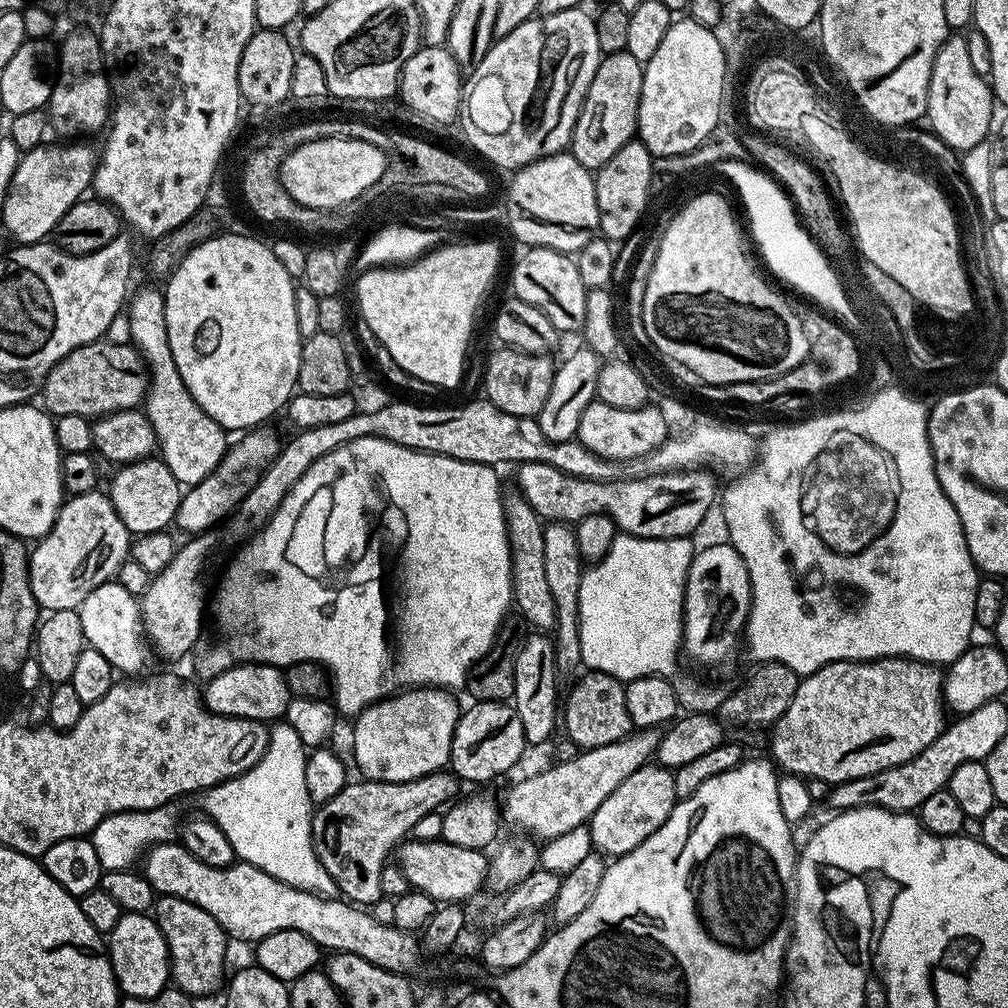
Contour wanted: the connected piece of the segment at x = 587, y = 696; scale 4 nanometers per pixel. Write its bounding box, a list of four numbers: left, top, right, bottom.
[562,671,634,750]

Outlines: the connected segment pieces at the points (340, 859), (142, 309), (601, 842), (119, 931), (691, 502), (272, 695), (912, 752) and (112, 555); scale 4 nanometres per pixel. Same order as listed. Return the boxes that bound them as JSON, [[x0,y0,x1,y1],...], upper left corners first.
[[312,770,462,906],[126,287,230,485],[590,766,677,858],[106,912,170,998],[516,462,718,540],[203,664,294,722],[771,656,946,786],[28,490,130,612]]

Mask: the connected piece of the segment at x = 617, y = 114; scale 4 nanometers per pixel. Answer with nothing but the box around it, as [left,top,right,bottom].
[570,52,644,170]

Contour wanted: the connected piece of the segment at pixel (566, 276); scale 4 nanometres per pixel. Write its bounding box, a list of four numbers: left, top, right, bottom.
[512,246,588,333]

